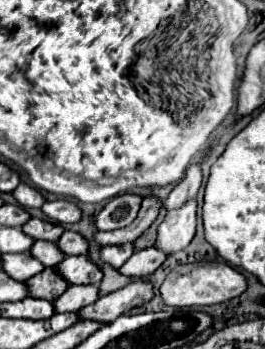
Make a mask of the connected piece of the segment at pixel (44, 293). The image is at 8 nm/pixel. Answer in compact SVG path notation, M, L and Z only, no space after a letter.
M51 267L43 269L43 273L37 273L35 277L31 277L25 283L29 287L31 297L47 299L47 301L55 301L57 297L61 297L61 293L69 289L69 283Z

